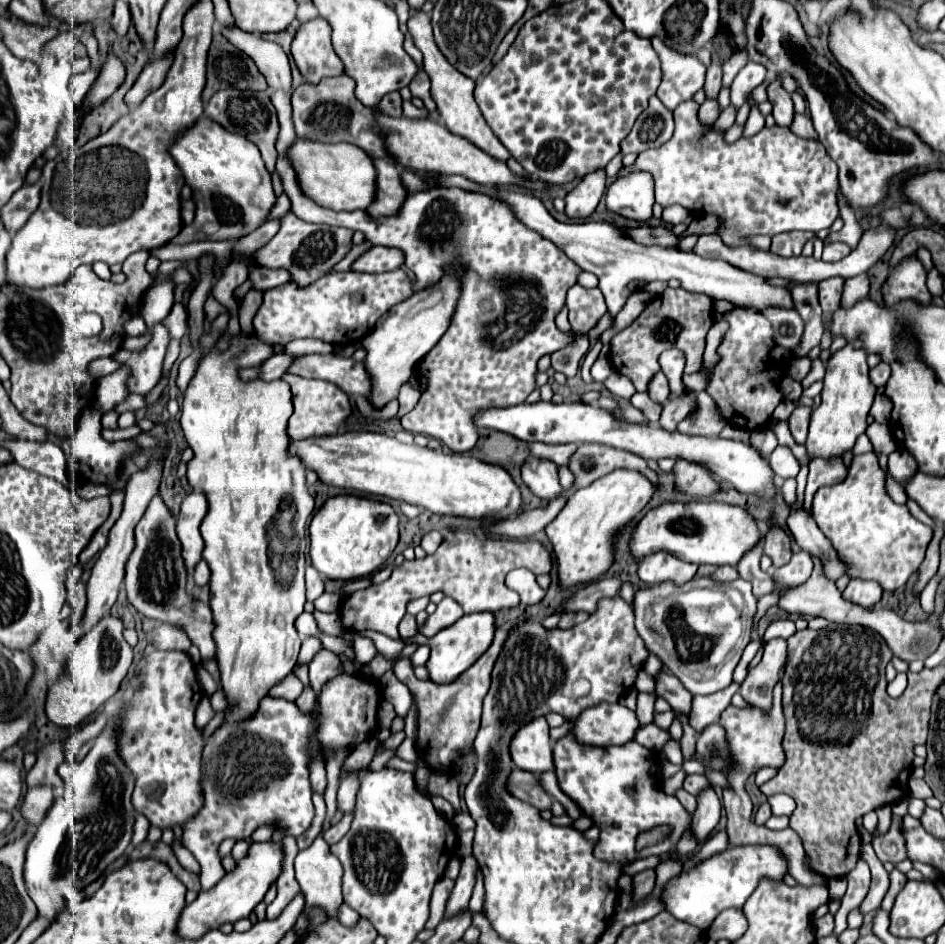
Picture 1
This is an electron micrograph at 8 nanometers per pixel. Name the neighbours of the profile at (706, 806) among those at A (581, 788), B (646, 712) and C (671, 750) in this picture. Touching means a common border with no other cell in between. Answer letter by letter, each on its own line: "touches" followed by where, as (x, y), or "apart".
A: touches (690, 822)
B: apart
C: apart

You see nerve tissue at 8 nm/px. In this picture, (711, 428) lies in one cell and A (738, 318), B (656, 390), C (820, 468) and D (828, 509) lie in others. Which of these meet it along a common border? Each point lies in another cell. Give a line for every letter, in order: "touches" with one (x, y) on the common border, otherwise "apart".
A: touches (717, 406)
B: apart
C: apart
D: apart

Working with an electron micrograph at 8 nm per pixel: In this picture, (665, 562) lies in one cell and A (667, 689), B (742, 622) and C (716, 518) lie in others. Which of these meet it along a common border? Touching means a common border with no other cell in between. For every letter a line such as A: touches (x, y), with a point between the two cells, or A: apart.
A: apart
B: touches (672, 581)
C: touches (669, 553)

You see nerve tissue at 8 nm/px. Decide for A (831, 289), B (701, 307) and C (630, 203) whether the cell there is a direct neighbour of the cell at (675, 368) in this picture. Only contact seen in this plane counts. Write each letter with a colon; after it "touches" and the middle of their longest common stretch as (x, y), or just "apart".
A: apart
B: touches (676, 349)
C: apart

